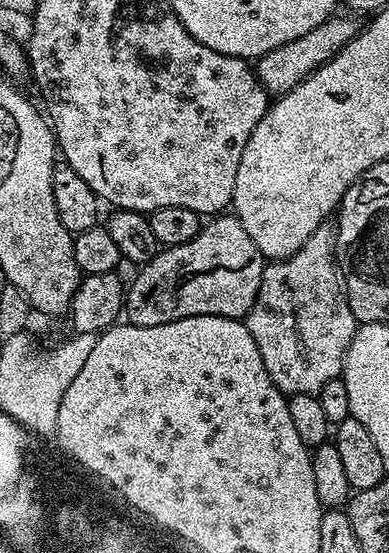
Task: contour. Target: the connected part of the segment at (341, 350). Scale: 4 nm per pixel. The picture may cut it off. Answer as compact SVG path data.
M322 223L309 236L307 243L303 243L299 251L295 251L295 255L270 260L261 276L255 303L243 318L245 326L251 331L251 339L255 339L255 347L259 347L259 355L263 355L263 367L267 367L267 375L271 375L275 387L279 387L286 395L315 395L321 390L323 383L341 377L345 356L359 324L349 306L349 298L345 295L333 252L334 240L334 230Z

